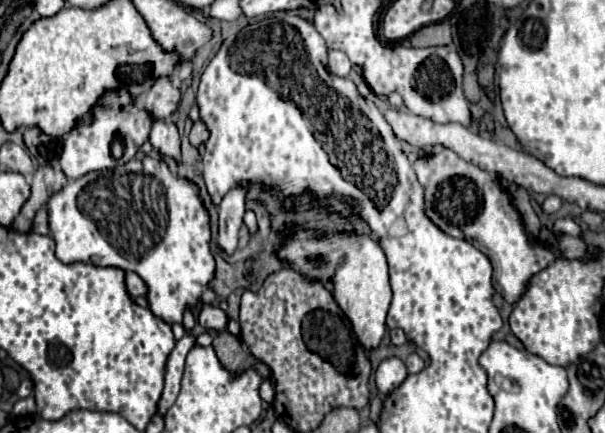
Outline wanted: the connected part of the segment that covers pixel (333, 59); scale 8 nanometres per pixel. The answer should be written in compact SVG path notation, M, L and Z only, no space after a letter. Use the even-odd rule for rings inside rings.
M329 51L329 71L339 77L347 77L347 73L351 71L349 57L343 51Z

